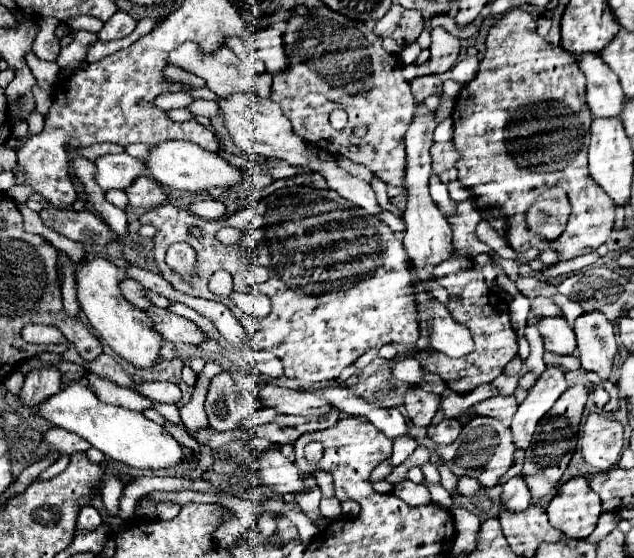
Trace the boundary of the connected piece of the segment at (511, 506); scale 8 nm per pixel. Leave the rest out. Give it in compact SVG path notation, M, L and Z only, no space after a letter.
M521 476L511 478L507 484L503 484L501 492L501 506L507 512L523 512L531 504L531 494L525 490L525 482L521 482Z

